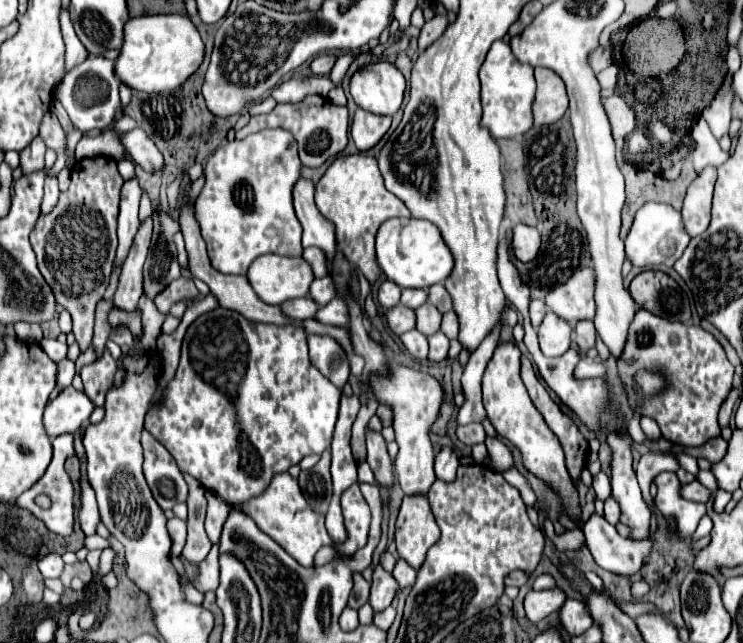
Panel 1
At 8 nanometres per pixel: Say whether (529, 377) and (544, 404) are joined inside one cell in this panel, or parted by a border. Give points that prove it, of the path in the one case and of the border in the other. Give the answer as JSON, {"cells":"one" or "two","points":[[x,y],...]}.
{"cells":"one","points":[[541,393]]}

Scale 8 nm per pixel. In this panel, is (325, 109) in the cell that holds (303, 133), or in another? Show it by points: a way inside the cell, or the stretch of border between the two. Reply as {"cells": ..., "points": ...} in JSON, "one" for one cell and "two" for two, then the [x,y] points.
{"cells":"one","points":[[317,123]]}

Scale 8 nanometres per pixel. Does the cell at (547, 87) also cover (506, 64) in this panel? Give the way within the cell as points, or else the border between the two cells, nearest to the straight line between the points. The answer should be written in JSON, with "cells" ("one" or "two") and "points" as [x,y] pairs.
{"cells":"two","points":[[534,126],[535,119],[533,114],[533,104],[535,101],[537,91],[537,83],[534,77],[535,68]]}

